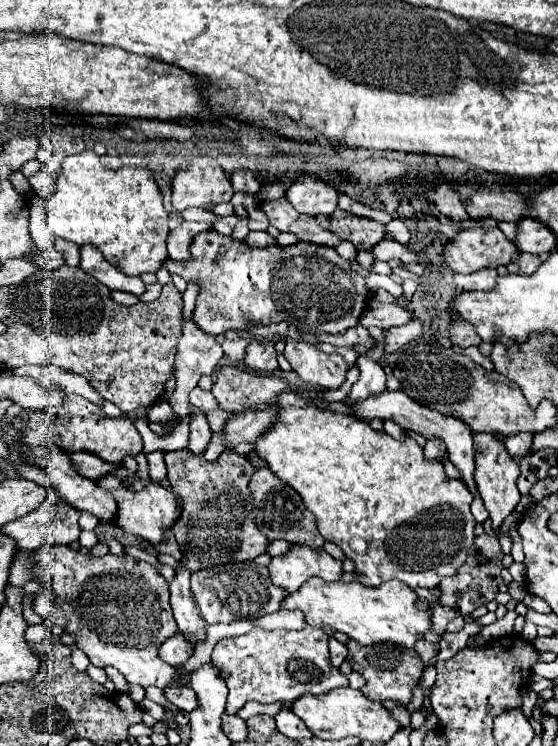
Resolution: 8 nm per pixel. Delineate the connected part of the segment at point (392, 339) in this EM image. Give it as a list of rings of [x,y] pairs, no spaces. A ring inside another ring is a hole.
[[[410,321],[402,327],[392,327],[384,331],[384,351],[386,353],[394,353],[400,347],[404,347],[406,343],[410,343],[414,337],[418,337],[422,333],[422,323],[420,321]]]

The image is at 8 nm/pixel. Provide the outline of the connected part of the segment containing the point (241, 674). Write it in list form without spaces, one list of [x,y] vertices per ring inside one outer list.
[[[304,627],[298,631],[288,629],[258,629],[240,637],[228,637],[216,643],[212,651],[212,663],[224,675],[228,685],[226,714],[235,714],[244,703],[276,703],[276,701],[296,701],[304,693],[322,695],[324,691],[346,687],[348,679],[332,667],[328,657],[328,639],[322,629]]]

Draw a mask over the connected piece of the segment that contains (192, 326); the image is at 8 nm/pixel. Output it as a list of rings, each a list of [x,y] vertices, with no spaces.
[[[182,317],[182,333],[178,339],[178,353],[176,353],[176,369],[174,369],[174,377],[176,377],[176,389],[172,393],[172,397],[168,399],[168,405],[172,407],[176,421],[164,421],[164,433],[162,435],[170,435],[178,423],[190,413],[190,403],[188,403],[188,393],[198,385],[198,379],[202,375],[212,375],[218,365],[222,363],[222,347],[220,341],[216,339],[216,335],[208,335],[204,331],[200,331],[200,327],[194,323],[192,317]]]

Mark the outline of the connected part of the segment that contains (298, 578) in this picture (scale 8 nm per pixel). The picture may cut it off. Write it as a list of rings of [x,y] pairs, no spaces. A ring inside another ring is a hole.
[[[294,543],[288,553],[272,557],[268,571],[274,585],[294,593],[310,577],[338,581],[342,575],[342,561],[336,561],[322,547],[312,549],[308,545]]]

